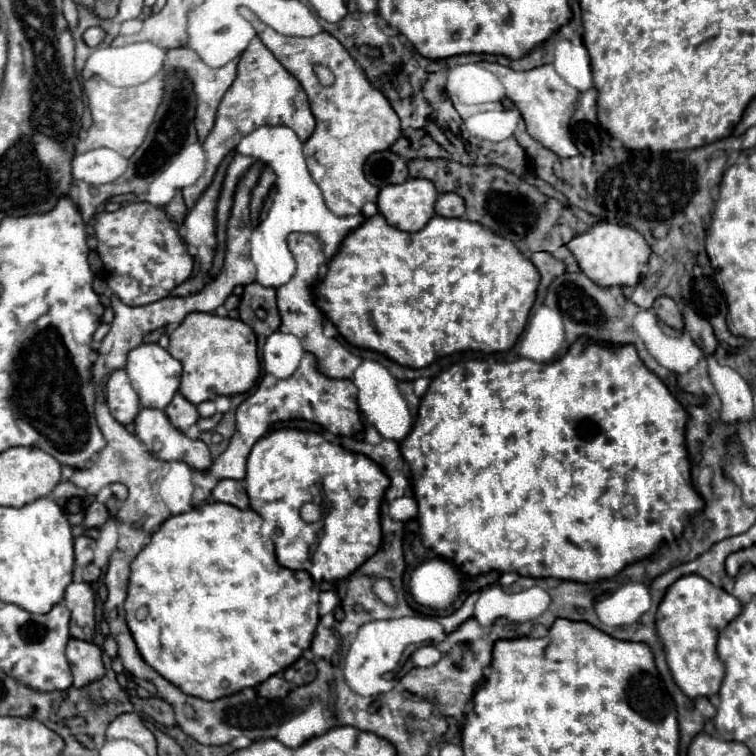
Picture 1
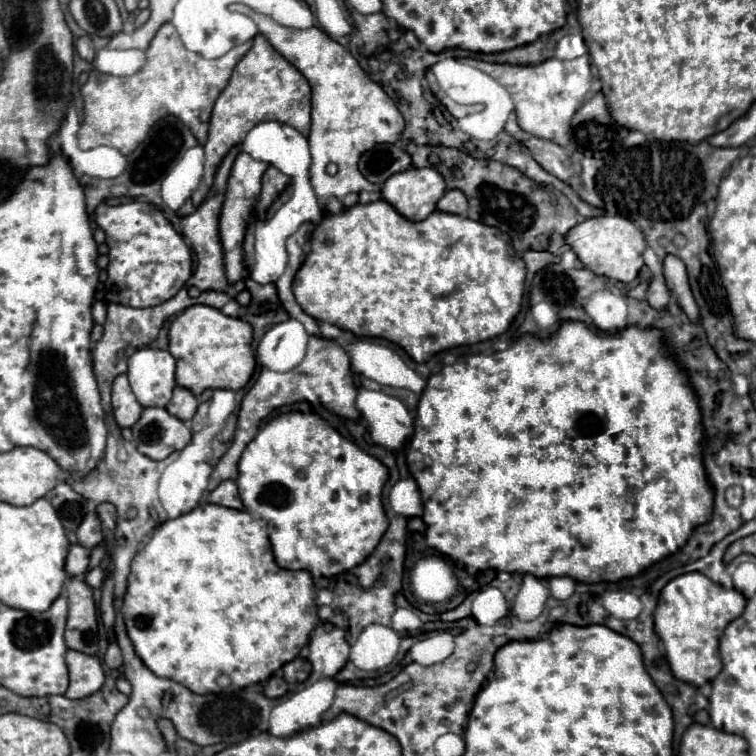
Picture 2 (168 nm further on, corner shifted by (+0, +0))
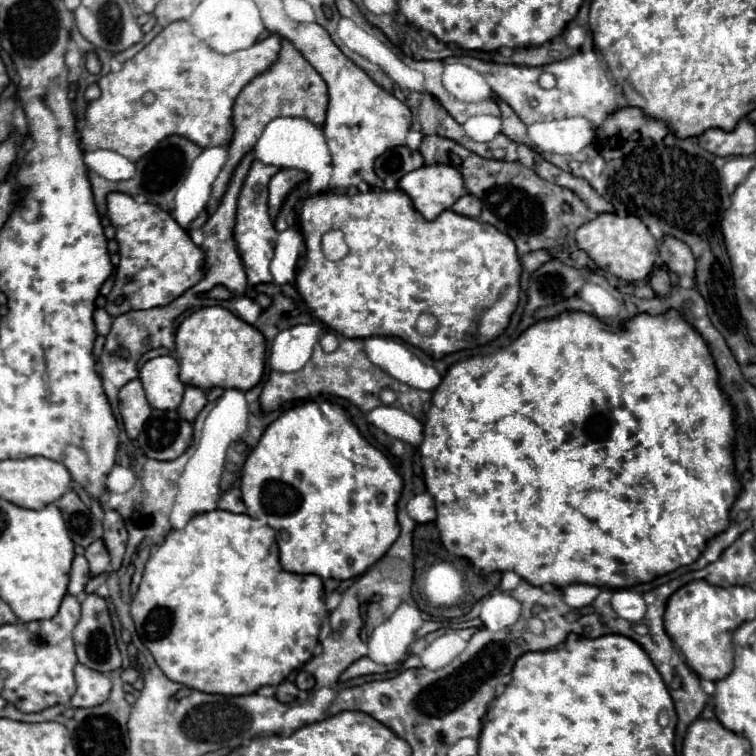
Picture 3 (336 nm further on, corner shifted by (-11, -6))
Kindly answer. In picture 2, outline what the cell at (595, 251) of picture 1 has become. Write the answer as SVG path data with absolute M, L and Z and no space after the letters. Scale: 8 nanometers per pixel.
M603 215L603 217L585 219L583 223L575 225L567 233L565 241L577 253L583 267L597 275L617 279L623 283L631 283L631 281L635 281L639 269L643 267L643 251L647 247L645 237L643 237L641 229L637 229L629 219L625 219L621 215L613 215L613 217Z

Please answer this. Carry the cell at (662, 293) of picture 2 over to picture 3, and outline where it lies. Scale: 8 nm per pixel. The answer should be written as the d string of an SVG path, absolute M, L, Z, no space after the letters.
M654 269L650 273L650 285L656 291L658 297L664 297L670 293L670 275L666 269Z

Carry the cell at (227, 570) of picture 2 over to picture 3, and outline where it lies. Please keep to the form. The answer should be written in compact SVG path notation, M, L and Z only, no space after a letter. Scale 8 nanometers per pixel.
M208 511L208 513L200 513L194 515L186 527L182 529L172 529L164 543L160 547L156 547L156 551L150 555L144 575L142 575L142 583L138 587L138 593L132 599L130 605L130 613L136 625L136 631L142 639L142 643L150 649L152 657L156 659L158 667L164 671L164 675L176 683L182 683L186 687L192 687L196 691L204 691L204 693L220 693L220 695L248 695L258 691L264 685L272 685L276 687L278 683L282 683L292 671L304 667L304 663L314 655L314 649L318 645L318 637L320 637L320 627L324 617L328 615L326 605L324 605L324 585L322 579L318 575L296 575L296 573L288 573L282 569L280 559L278 559L278 545L276 545L276 533L272 527L268 527L266 523L252 519L250 515L238 515L238 513L230 513L230 511Z

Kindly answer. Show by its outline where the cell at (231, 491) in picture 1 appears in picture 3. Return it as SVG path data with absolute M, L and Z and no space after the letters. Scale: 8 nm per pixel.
M238 487L228 489L218 501L218 509L232 511L232 513L246 513L246 507L244 507L244 503L240 499L240 489Z

